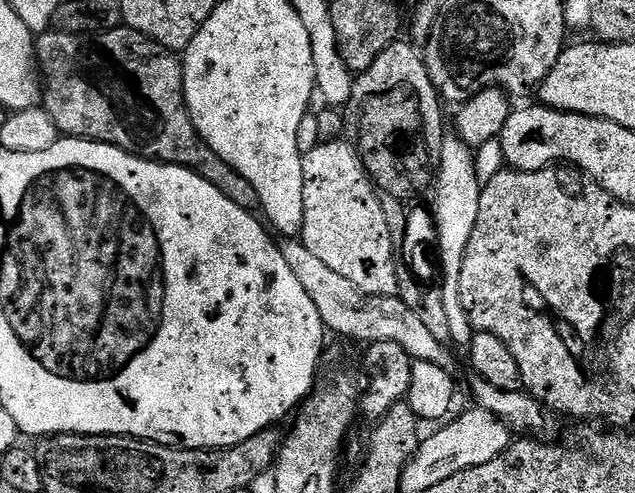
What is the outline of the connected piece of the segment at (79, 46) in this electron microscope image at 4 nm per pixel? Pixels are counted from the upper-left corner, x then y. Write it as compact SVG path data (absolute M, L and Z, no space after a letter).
M121 27L111 29L105 33L61 33L59 31L49 31L39 34L36 37L36 56L38 58L38 68L42 74L42 107L54 119L54 123L60 128L60 132L65 138L83 137L85 141L100 141L104 145L113 145L119 149L124 149L135 157L145 157L147 161L162 161L166 165L181 165L183 169L194 171L202 179L206 179L211 185L218 187L218 191L222 191L222 195L226 195L226 199L238 203L238 207L249 211L260 209L258 191L254 191L254 187L250 184L250 179L242 179L242 175L238 175L238 171L234 171L234 167L230 163L226 163L226 159L222 159L222 155L218 155L218 151L214 151L200 138L200 133L194 127L188 104L184 98L184 62L173 50L162 47L157 41L152 41L138 31Z

